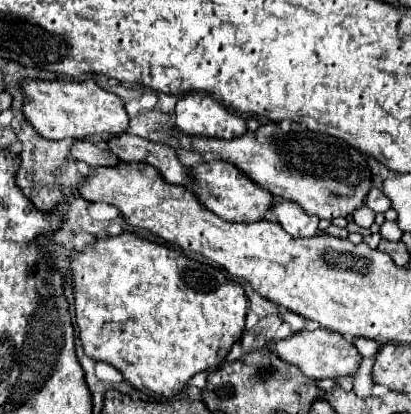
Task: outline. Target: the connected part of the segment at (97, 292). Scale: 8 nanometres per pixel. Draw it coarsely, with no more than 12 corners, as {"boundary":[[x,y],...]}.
{"boundary":[[133,233],[71,257],[83,351],[151,397],[223,365],[247,297]]}

